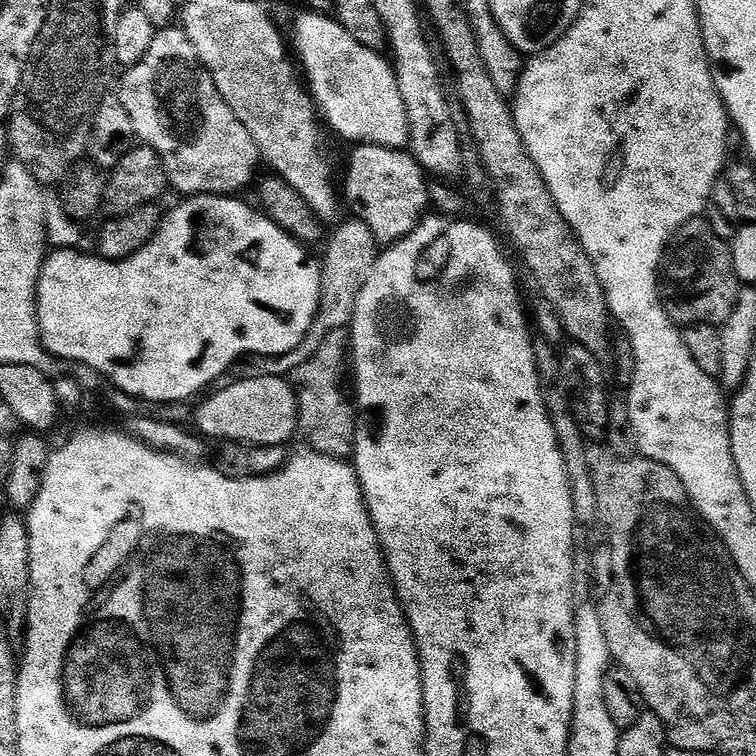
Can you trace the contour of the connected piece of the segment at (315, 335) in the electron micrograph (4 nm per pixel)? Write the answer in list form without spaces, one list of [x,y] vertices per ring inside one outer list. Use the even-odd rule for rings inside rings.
[[[348,218],[345,224],[335,225],[336,233],[329,235],[326,240],[328,253],[320,264],[320,305],[316,311],[316,317],[312,323],[312,329],[302,338],[302,342],[294,350],[290,350],[281,356],[246,356],[243,360],[237,360],[231,364],[216,380],[215,390],[227,390],[234,386],[234,382],[246,382],[250,378],[270,378],[271,376],[291,377],[297,368],[302,367],[326,342],[334,330],[348,328],[352,323],[354,306],[358,302],[360,288],[366,282],[370,270],[376,264],[378,255],[378,241],[370,232],[370,226],[366,222],[355,218]]]

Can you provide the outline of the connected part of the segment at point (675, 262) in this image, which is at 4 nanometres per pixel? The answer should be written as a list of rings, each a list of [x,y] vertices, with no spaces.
[[[697,218],[686,222],[686,226],[676,232],[660,265],[660,301],[664,303],[666,314],[677,326],[692,324],[683,329],[690,358],[698,362],[698,370],[706,370],[706,374],[715,377],[719,377],[722,370],[722,338],[717,326],[730,318],[742,287],[734,274],[728,245],[729,241],[714,234],[707,219]]]

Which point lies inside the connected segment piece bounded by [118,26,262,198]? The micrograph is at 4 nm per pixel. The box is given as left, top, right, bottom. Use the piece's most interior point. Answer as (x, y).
(177, 111)

